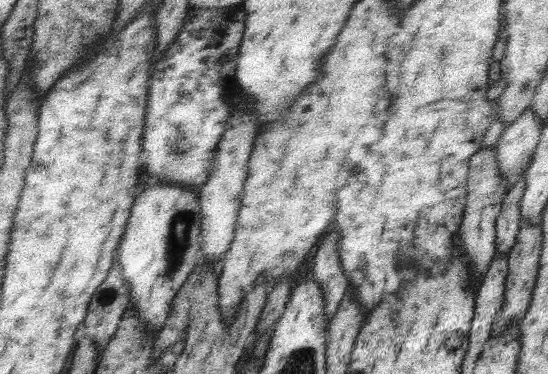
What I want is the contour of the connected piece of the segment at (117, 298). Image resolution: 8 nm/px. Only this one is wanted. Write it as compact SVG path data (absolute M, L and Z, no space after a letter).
M116 262L107 280L92 297L92 310L88 310L88 322L84 322L86 334L97 344L99 354L117 331L126 307L129 305L130 285L122 276L122 266Z

